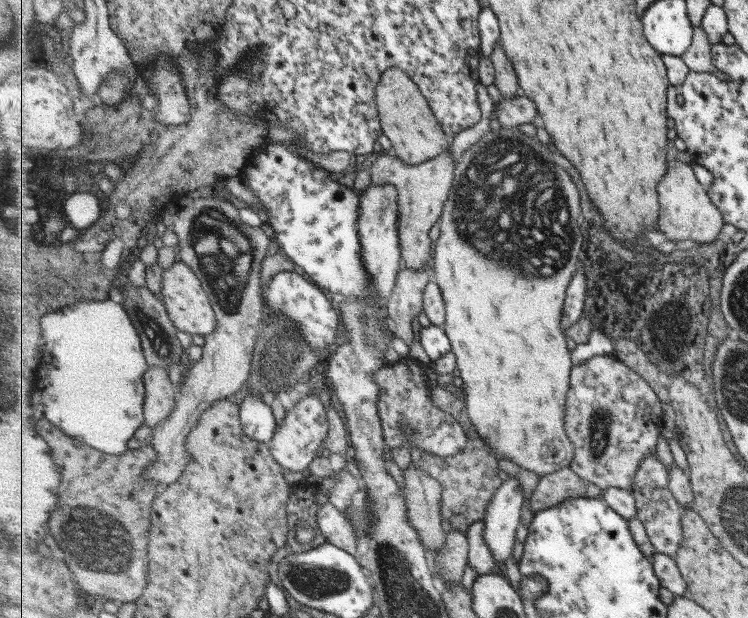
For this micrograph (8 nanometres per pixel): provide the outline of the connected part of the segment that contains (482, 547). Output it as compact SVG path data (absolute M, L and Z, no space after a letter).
M475 522L467 534L470 544L468 564L477 571L477 576L497 572L498 562L485 541L485 522Z

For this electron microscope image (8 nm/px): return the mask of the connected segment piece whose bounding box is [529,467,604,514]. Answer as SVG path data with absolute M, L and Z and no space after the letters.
M571 467L563 468L540 478L529 504L533 514L558 506L571 498L603 499L604 492L586 479L578 476Z

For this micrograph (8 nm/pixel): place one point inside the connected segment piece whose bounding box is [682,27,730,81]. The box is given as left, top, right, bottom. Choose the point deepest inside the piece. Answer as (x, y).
(698, 58)

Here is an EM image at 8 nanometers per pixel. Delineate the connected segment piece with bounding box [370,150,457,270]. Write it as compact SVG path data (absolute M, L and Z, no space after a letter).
M451 150L419 164L406 163L402 158L376 155L370 167L371 182L379 185L395 185L400 192L399 230L402 240L403 268L425 269L432 266L433 240L429 232L442 218L445 204L450 198L456 177L456 162Z

